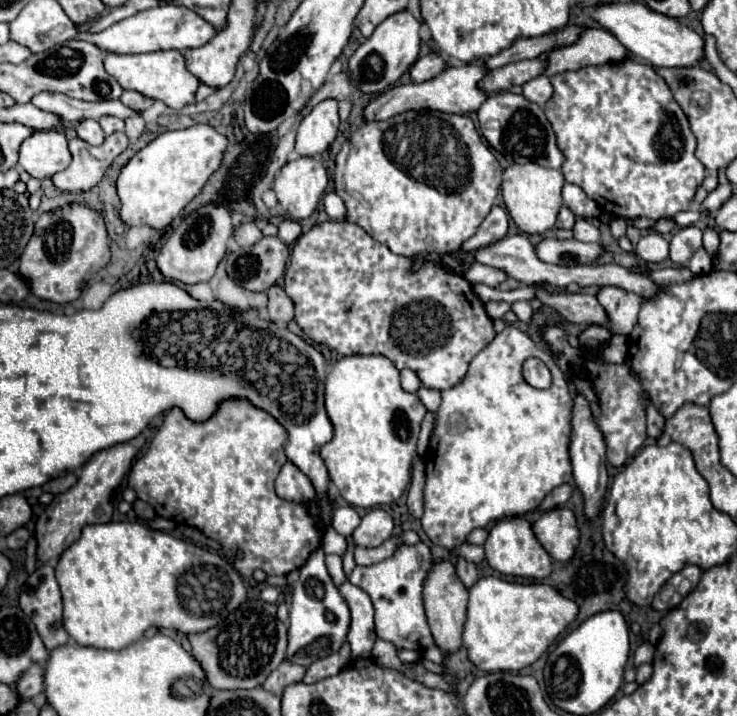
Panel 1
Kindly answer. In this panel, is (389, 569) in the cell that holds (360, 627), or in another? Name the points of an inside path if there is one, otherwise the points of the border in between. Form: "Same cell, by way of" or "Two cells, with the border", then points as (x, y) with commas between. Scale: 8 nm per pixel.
Two cells, with the border (348, 580), (353, 585), (363, 589), (371, 598), (371, 603), (373, 603), (374, 607), (374, 630), (378, 638)

